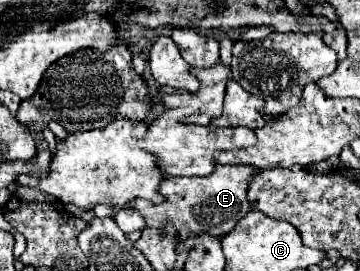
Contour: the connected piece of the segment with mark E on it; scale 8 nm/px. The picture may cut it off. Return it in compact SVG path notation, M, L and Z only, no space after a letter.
M216 165L214 171L206 177L166 177L158 187L158 193L164 197L164 203L154 205L144 199L134 199L134 203L126 203L124 209L136 209L144 217L146 227L156 229L156 227L164 227L166 221L174 223L178 231L178 241L184 241L188 235L196 231L204 231L212 237L220 237L220 235L226 235L248 213L246 191L248 191L248 183L252 175L254 175L254 167L248 167L248 165Z

